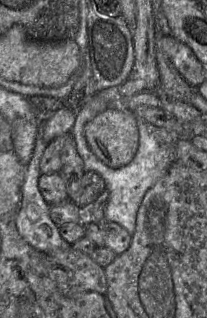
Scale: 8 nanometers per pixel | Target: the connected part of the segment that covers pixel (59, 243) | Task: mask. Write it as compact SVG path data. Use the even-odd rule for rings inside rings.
M40 126L32 156L26 165L26 175L21 188L21 204L16 218L16 228L19 236L41 252L66 249L70 246L70 244L60 236L59 226L57 226L50 217L50 205L44 200L38 189L38 179L41 175L40 159L47 144L48 143L41 137Z

